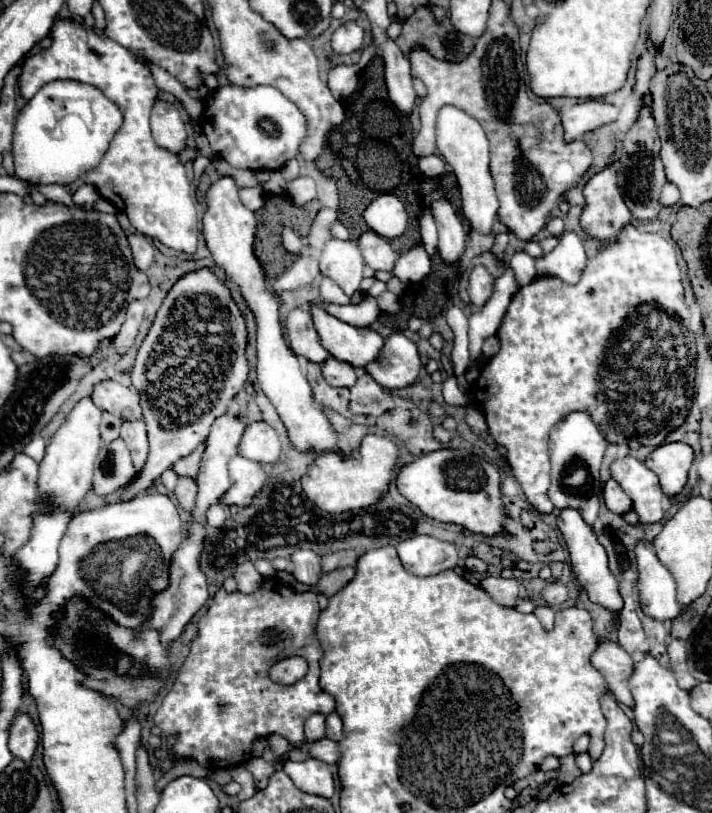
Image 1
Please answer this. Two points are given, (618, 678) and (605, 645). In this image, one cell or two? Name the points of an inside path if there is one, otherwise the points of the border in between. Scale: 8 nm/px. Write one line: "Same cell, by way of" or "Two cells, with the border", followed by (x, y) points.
Same cell, by way of (608, 663)

